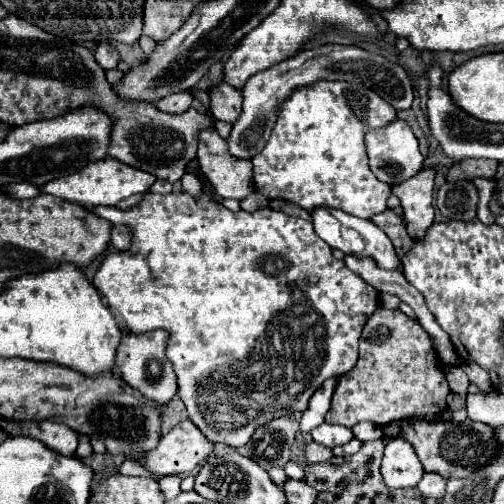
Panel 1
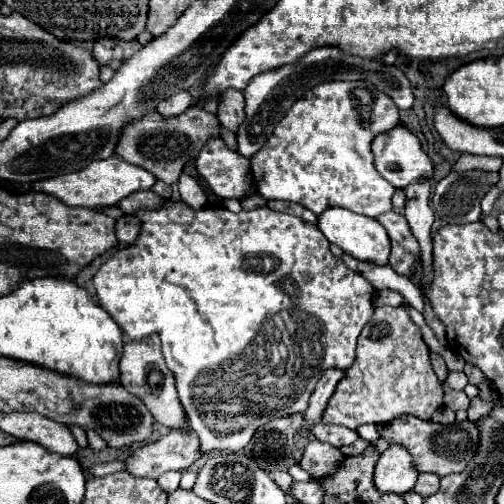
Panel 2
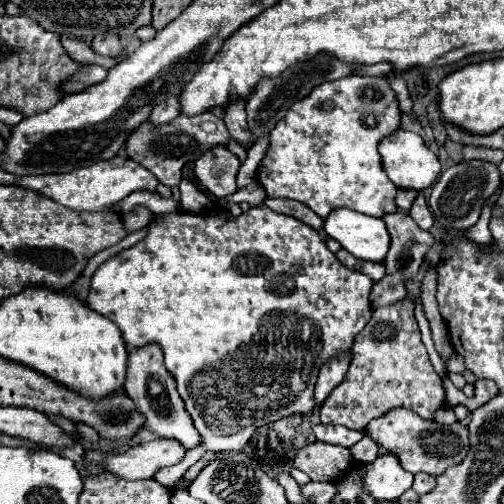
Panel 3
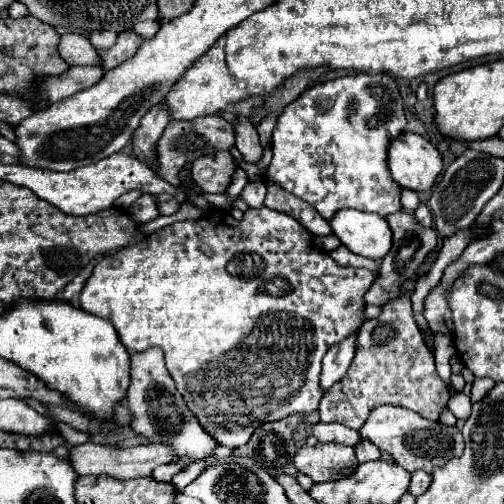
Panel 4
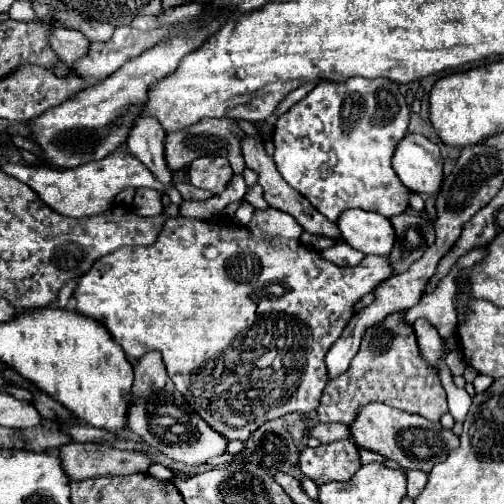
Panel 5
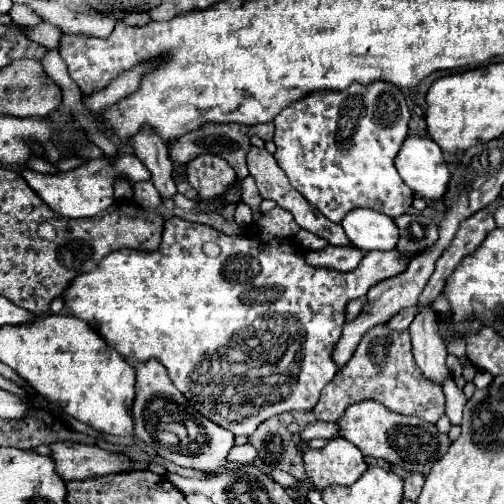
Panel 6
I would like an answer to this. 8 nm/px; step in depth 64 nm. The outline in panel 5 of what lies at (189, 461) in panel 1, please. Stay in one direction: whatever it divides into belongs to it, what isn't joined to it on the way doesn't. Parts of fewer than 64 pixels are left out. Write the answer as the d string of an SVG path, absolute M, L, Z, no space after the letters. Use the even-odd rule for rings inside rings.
M70 442L60 446L60 462L70 480L146 472L152 464L148 454L116 450L112 446L92 442Z

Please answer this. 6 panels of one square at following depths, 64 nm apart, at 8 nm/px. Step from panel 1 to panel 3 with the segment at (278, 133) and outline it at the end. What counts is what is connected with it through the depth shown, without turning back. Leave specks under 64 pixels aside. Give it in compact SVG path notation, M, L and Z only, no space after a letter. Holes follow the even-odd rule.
M348 76L316 86L304 100L298 100L286 116L270 132L270 148L260 162L258 180L268 196L284 196L300 200L318 216L326 218L336 208L350 208L368 216L384 216L396 212L394 202L398 188L390 182L382 168L378 144L400 128L400 108L396 92L380 76Z

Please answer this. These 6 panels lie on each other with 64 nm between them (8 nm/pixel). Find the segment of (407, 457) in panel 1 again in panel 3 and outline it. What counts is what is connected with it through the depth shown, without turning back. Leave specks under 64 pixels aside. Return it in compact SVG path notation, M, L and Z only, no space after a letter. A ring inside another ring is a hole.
M382 454L374 462L364 464L362 488L376 500L396 502L410 486L414 474L400 468L400 460L392 454Z

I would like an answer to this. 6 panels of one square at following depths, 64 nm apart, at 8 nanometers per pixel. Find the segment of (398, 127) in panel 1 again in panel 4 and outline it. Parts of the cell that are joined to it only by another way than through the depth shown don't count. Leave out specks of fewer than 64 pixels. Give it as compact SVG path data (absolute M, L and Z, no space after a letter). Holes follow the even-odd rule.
M404 132L388 148L388 166L402 188L428 192L442 170L442 156L424 136Z

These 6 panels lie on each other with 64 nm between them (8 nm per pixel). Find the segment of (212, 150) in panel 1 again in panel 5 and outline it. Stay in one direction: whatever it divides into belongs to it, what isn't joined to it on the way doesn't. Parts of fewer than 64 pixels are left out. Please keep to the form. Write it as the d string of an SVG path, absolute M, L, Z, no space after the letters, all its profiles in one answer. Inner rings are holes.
M206 156L194 160L188 168L188 174L190 174L190 182L196 188L210 190L212 194L220 194L234 176L228 160L224 160L222 156L216 158Z

